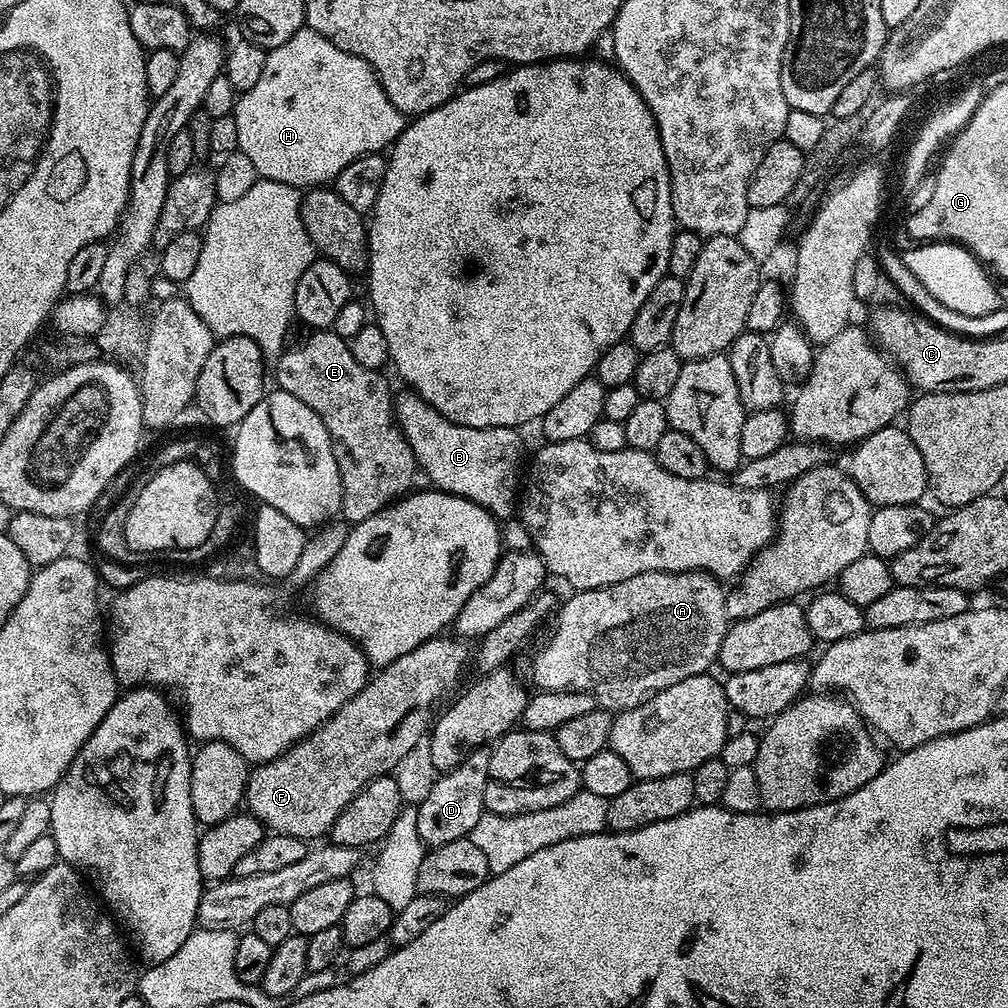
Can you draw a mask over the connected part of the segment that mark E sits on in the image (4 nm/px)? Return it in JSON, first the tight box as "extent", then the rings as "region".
{"extent":[275,330,418,525],"region":[[[316,330],[308,335],[312,336],[306,337],[297,348],[289,347],[281,352],[280,359],[275,361],[275,387],[286,394],[294,394],[298,402],[306,402],[306,406],[322,418],[322,426],[326,426],[332,439],[338,474],[342,478],[340,510],[343,519],[349,525],[366,522],[366,518],[374,518],[374,514],[396,503],[411,489],[411,478],[418,468],[414,450],[403,436],[400,425],[394,422],[394,392],[384,381],[385,373],[362,366],[362,362],[354,358],[349,341],[345,337],[343,340],[336,330]]]}

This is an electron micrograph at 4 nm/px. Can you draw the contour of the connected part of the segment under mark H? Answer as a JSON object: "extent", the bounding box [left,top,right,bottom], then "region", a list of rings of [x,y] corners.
{"extent":[234,26,406,190],"region":[[[307,26],[299,28],[294,34],[294,38],[289,38],[287,42],[282,42],[282,46],[268,52],[266,66],[262,69],[262,74],[259,76],[257,84],[254,85],[254,90],[237,95],[234,115],[238,122],[238,149],[254,162],[258,176],[266,180],[282,182],[297,190],[311,190],[331,185],[335,181],[336,175],[342,170],[346,170],[346,166],[350,166],[350,162],[354,162],[358,157],[380,154],[391,149],[406,127],[405,113],[399,112],[390,102],[390,98],[386,98],[386,90],[381,86],[376,71],[362,57],[334,46],[334,42],[322,38],[322,34],[318,34],[313,28]]]}

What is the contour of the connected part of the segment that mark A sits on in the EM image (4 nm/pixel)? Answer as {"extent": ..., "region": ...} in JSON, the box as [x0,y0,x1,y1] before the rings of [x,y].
{"extent":[532,572,729,714],"region":[[[647,572],[646,574],[634,574],[634,578],[626,578],[626,582],[614,582],[610,586],[602,586],[594,590],[579,590],[571,593],[572,597],[568,601],[559,605],[555,613],[554,621],[556,625],[552,628],[552,637],[541,646],[536,652],[536,657],[532,660],[532,680],[535,687],[541,692],[553,692],[554,690],[582,690],[590,693],[599,707],[615,714],[625,712],[628,708],[638,706],[648,699],[653,692],[661,692],[674,682],[682,682],[682,678],[691,676],[703,676],[709,671],[711,664],[717,663],[722,638],[728,633],[729,619],[726,614],[726,588],[716,577],[708,575],[707,572]]]}

